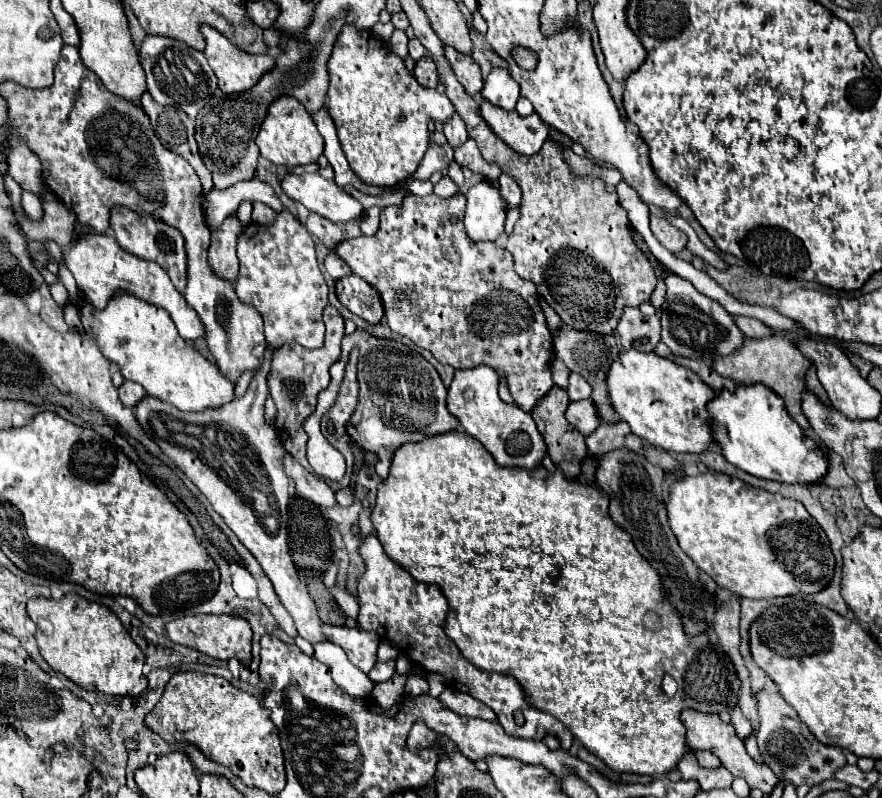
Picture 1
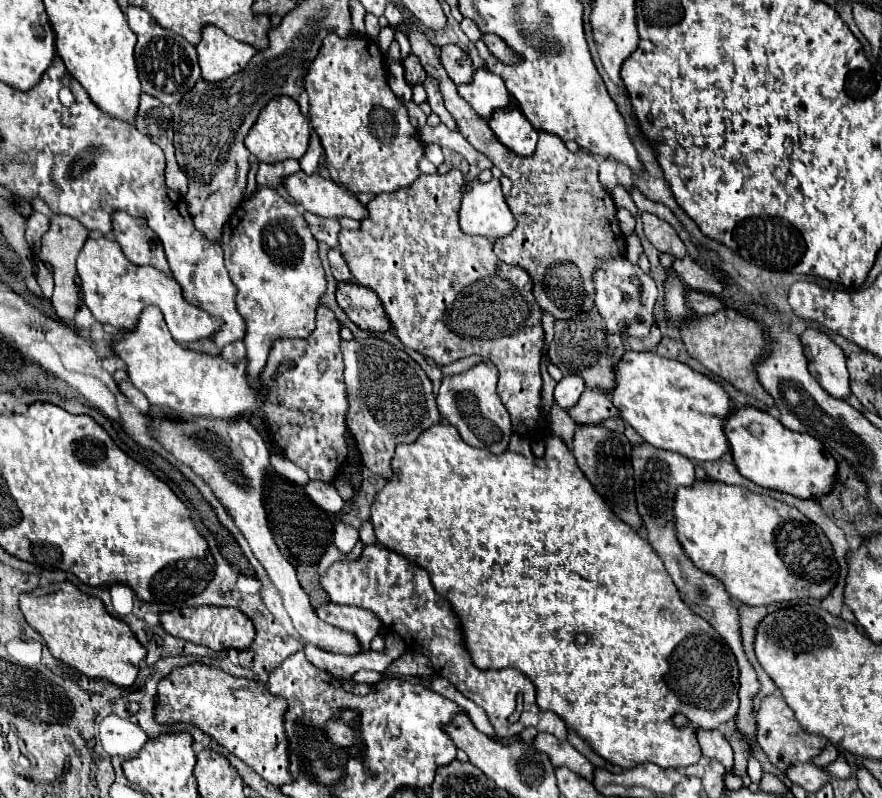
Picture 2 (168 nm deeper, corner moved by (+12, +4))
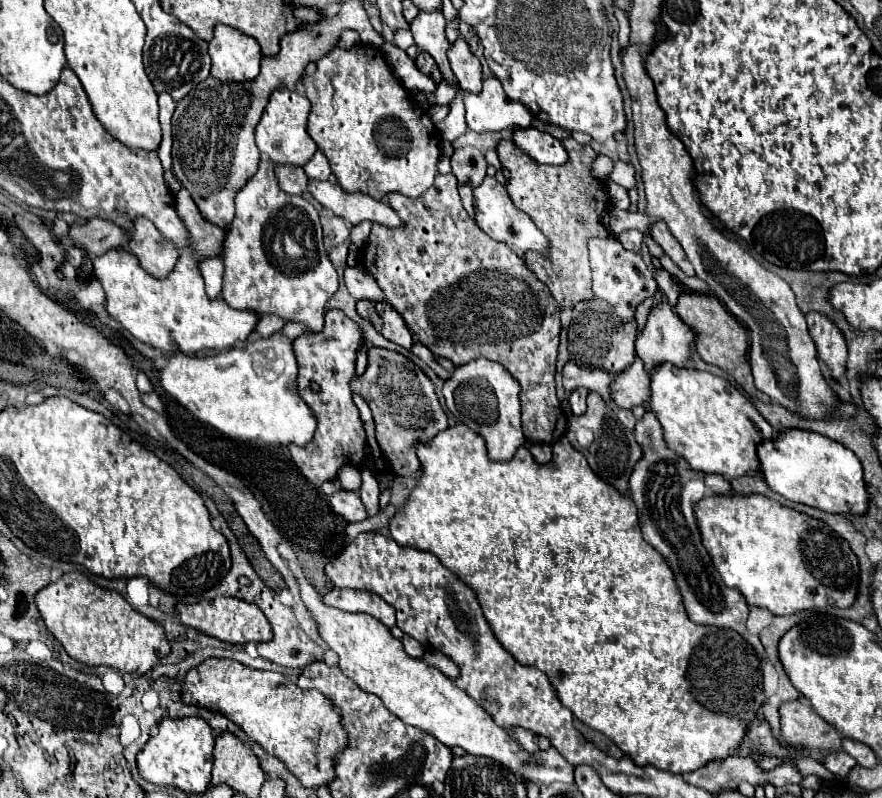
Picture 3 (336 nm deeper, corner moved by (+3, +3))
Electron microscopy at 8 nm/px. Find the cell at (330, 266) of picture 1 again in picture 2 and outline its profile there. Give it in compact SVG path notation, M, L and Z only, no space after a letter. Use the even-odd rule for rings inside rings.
M330 250L328 252L328 260L330 260L332 274L334 274L336 282L346 284L346 282L352 282L354 280L352 274L350 274L350 270L348 270L348 266L346 266L346 262L344 262L344 258L342 258L342 254L338 250Z

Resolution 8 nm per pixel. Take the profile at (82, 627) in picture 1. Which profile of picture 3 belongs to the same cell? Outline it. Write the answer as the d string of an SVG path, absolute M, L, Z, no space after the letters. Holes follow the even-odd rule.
M65 573L57 583L49 583L35 595L35 605L69 657L89 667L107 665L119 673L145 675L161 657L171 651L161 625L137 613L117 591L107 591L91 583L83 573Z

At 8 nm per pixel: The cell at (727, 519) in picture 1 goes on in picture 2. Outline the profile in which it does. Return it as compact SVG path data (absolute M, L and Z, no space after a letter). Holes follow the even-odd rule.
M694 480L692 488L680 488L674 500L676 534L696 568L718 578L730 596L742 604L768 606L792 598L826 598L836 586L840 568L826 534L796 508L776 502L768 496L754 494L742 486L730 486L712 480Z

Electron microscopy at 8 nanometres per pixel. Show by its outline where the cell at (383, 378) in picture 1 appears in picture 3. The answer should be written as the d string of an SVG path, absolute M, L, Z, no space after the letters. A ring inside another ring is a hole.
M371 347L369 363L361 377L351 381L351 391L359 393L373 411L377 443L385 463L399 475L415 475L421 471L415 455L417 441L429 441L433 435L447 427L447 415L435 395L431 379L407 357L397 351Z

